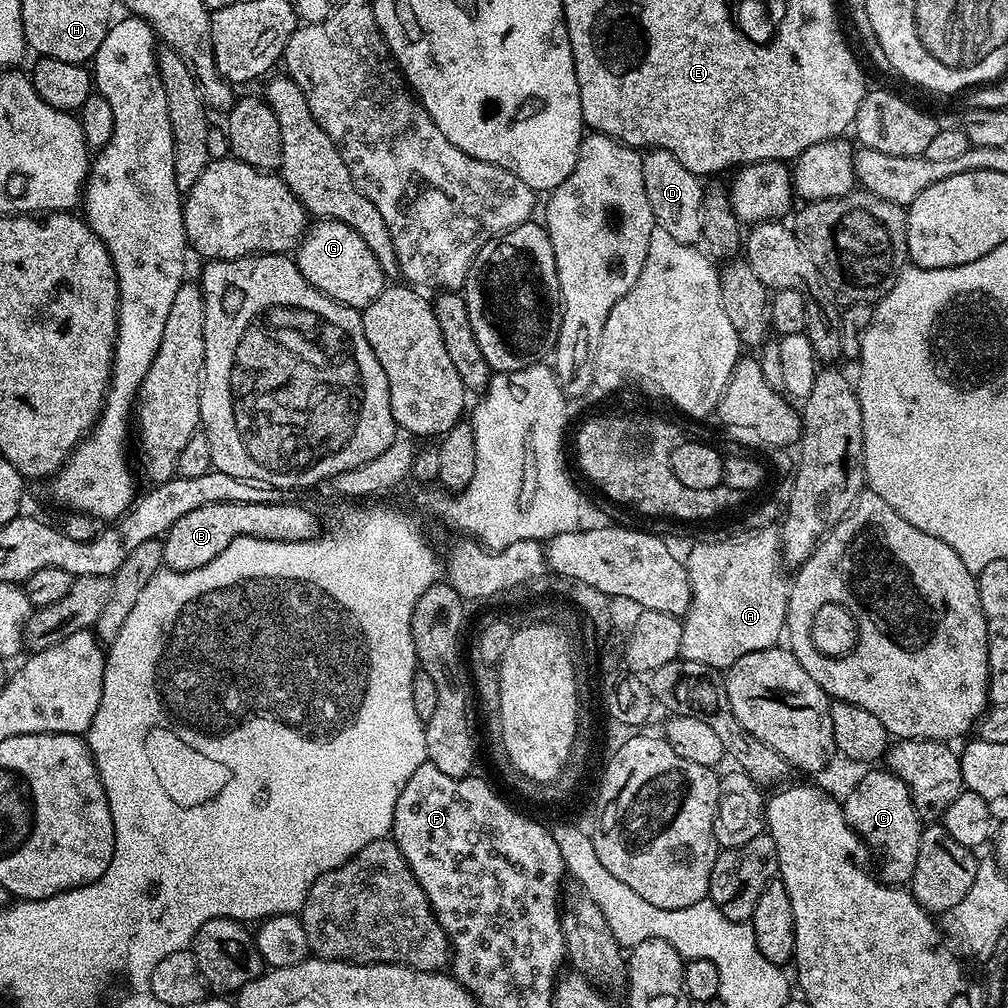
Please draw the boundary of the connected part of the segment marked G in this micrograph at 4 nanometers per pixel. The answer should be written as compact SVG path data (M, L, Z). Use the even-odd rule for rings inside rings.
M317 219L296 245L294 259L302 278L306 278L310 286L347 308L363 310L386 286L386 277L382 266L378 266L378 258L374 258L374 250L344 222Z

